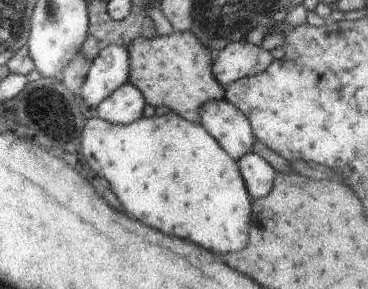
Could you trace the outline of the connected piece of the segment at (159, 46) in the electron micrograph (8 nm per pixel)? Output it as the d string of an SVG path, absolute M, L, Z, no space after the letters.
M190 31L176 32L148 40L138 38L127 47L128 83L140 90L146 104L166 106L190 123L201 123L200 108L212 100L225 99L225 88L212 74L210 50Z

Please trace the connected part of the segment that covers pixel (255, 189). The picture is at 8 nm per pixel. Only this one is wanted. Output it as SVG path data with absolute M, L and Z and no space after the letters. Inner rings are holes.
M250 151L237 164L251 199L260 199L272 190L277 172L262 156Z

